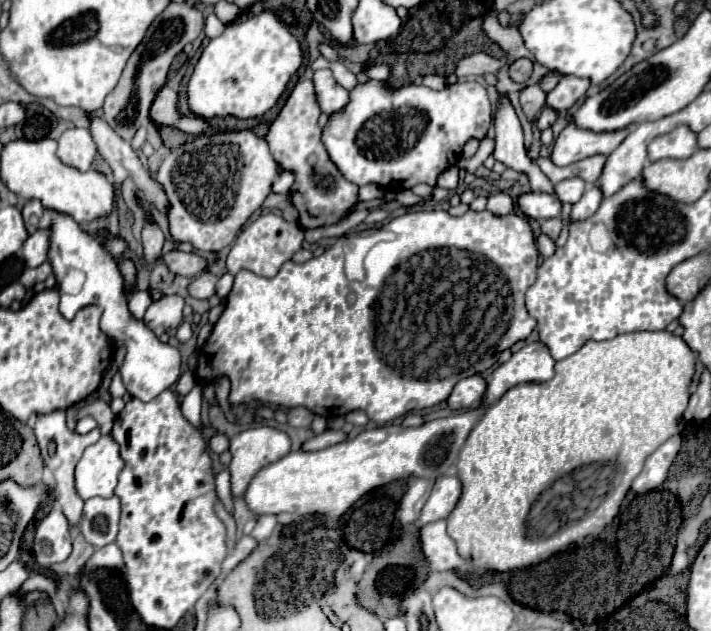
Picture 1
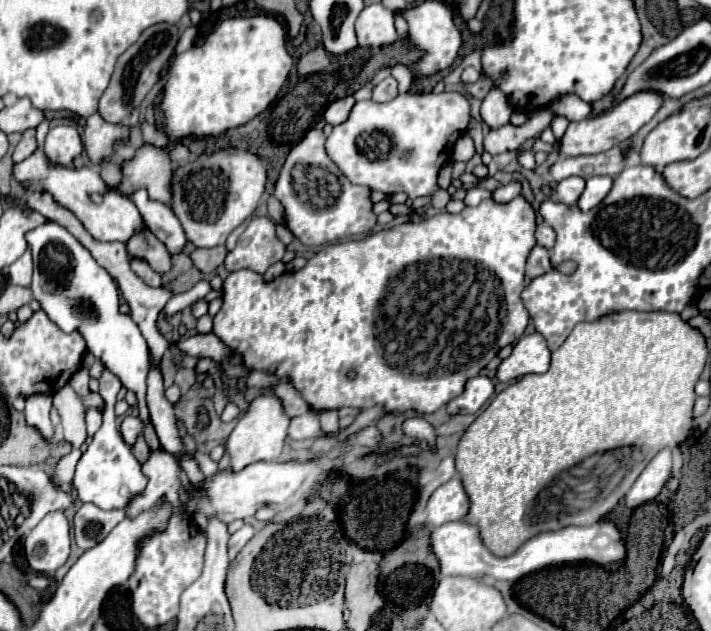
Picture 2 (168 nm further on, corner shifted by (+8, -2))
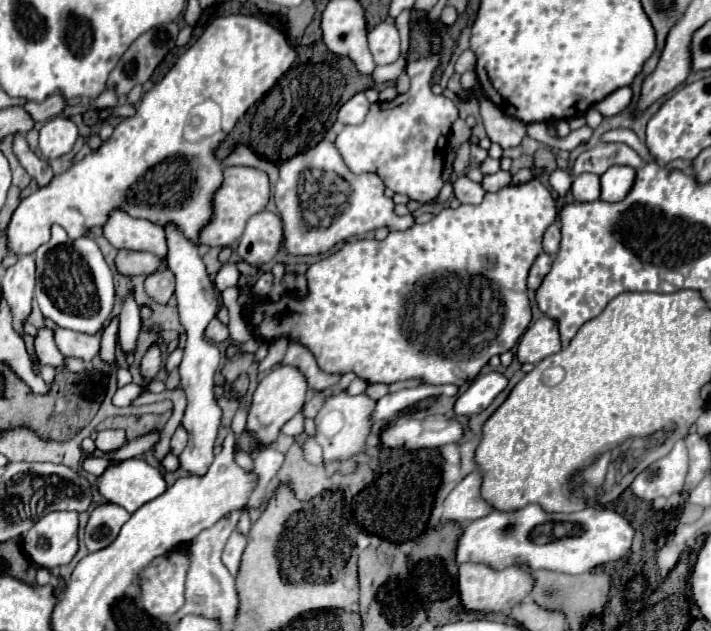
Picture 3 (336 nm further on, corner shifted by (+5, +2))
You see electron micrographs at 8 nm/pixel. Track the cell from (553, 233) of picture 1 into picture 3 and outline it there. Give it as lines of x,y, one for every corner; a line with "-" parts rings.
556,220
544,234
544,252
556,256
558,248
560,248
560,222

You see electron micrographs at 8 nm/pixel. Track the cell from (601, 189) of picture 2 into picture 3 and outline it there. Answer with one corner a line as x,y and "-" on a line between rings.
612,166
602,176
602,200
606,202
620,202
628,196
634,186
636,168
632,166

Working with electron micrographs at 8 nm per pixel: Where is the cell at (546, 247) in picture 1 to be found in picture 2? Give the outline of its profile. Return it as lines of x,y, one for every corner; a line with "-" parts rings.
533,246
529,258
527,258
527,278
535,278
537,274
543,274
551,270
551,262
549,262
549,250
543,246

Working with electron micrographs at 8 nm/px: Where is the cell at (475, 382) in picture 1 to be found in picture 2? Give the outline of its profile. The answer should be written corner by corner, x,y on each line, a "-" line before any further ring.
475,376
465,384
461,396
447,404
449,414
473,414
477,412
493,394
493,382
487,376

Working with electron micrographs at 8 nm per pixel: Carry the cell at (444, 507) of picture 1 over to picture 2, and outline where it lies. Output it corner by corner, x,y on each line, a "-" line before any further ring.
455,476
439,486
427,502
427,526
437,528
445,522
461,520
469,510
469,498
461,480

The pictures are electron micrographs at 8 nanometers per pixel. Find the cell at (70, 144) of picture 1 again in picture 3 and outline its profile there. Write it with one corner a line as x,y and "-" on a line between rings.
56,116
40,128
40,150
44,158
60,158
68,154
78,138
78,128
72,120

